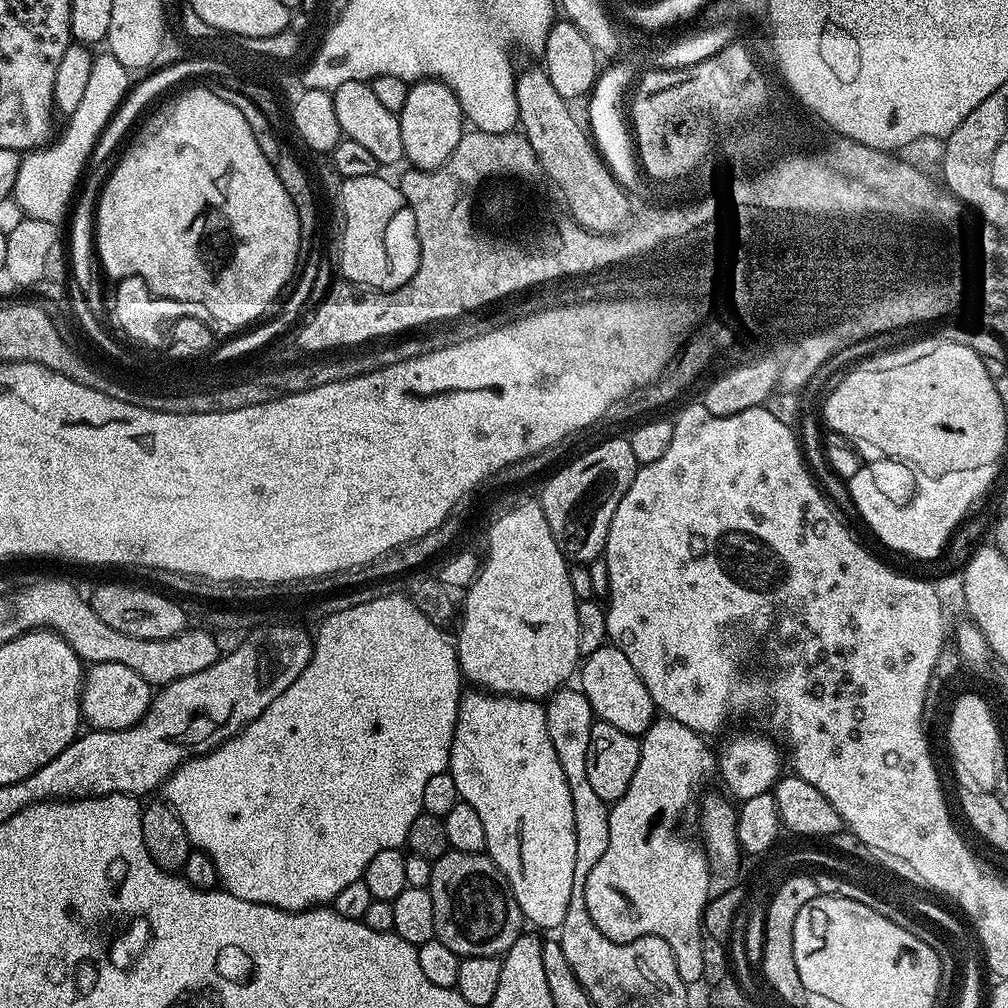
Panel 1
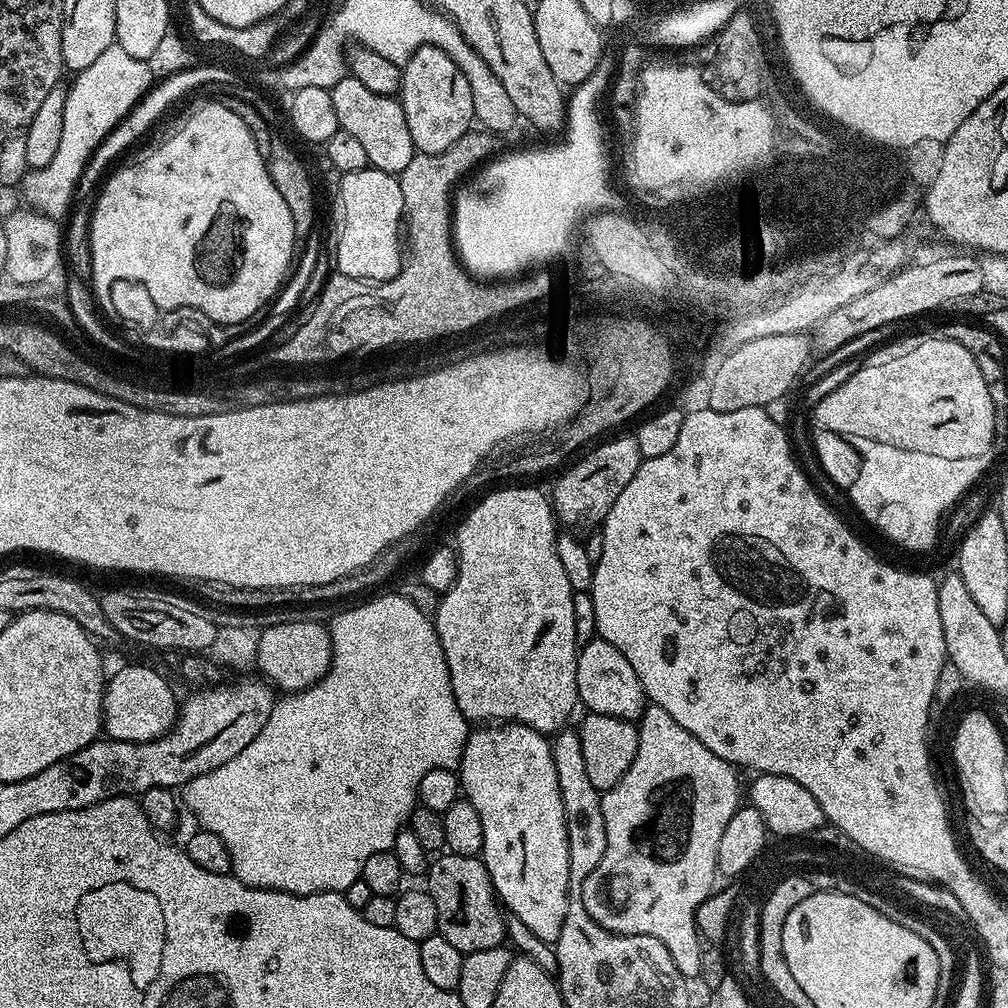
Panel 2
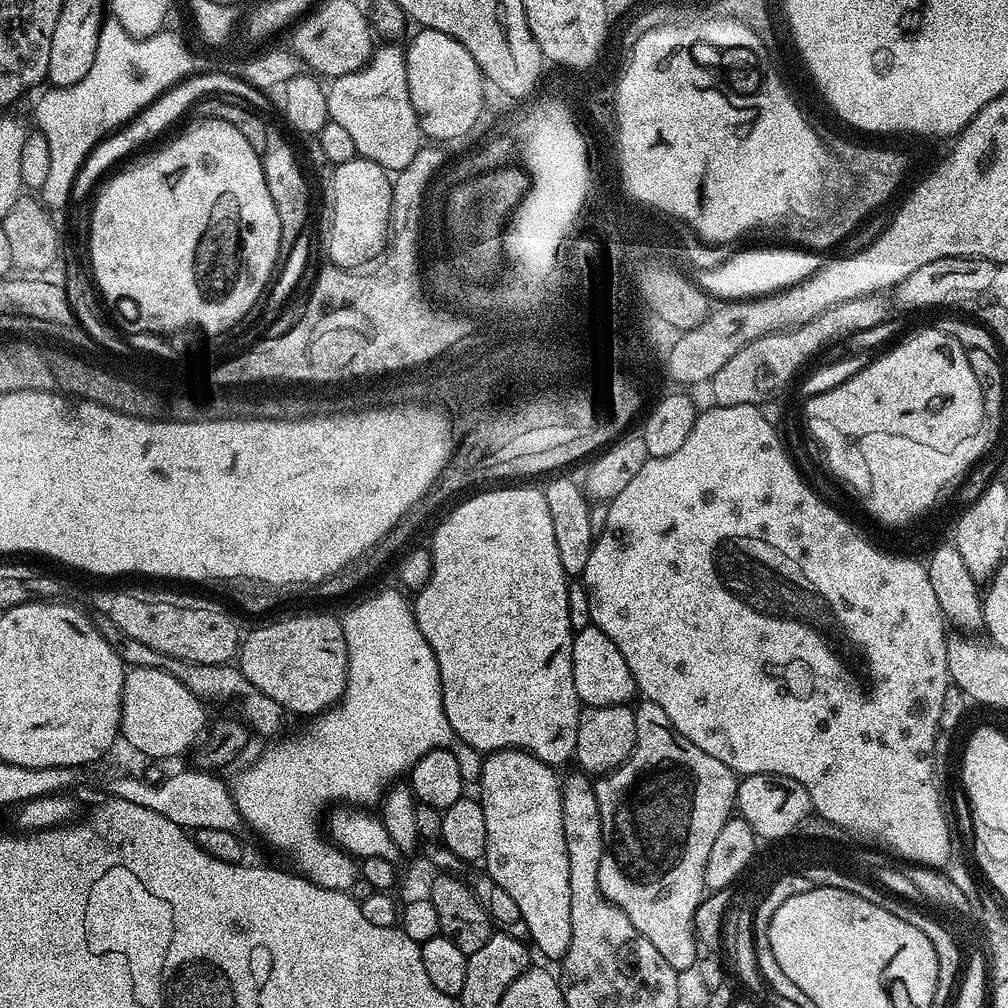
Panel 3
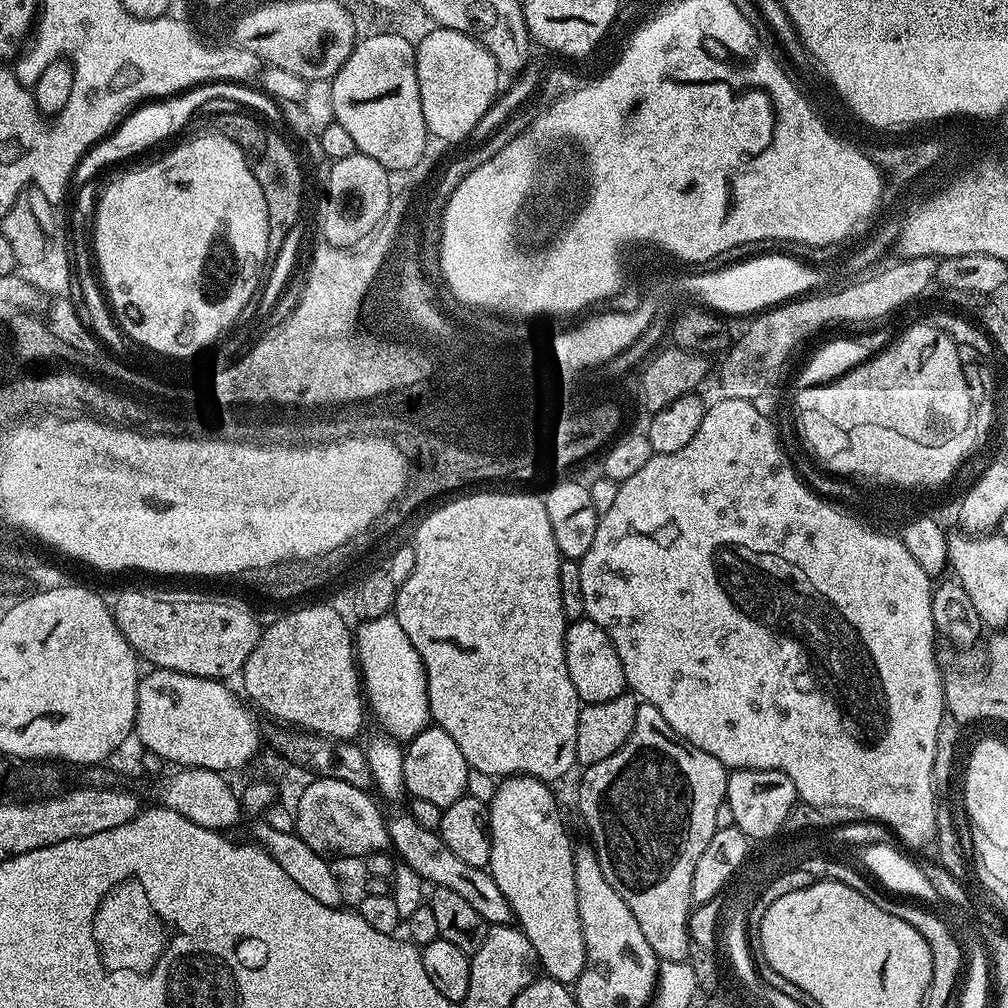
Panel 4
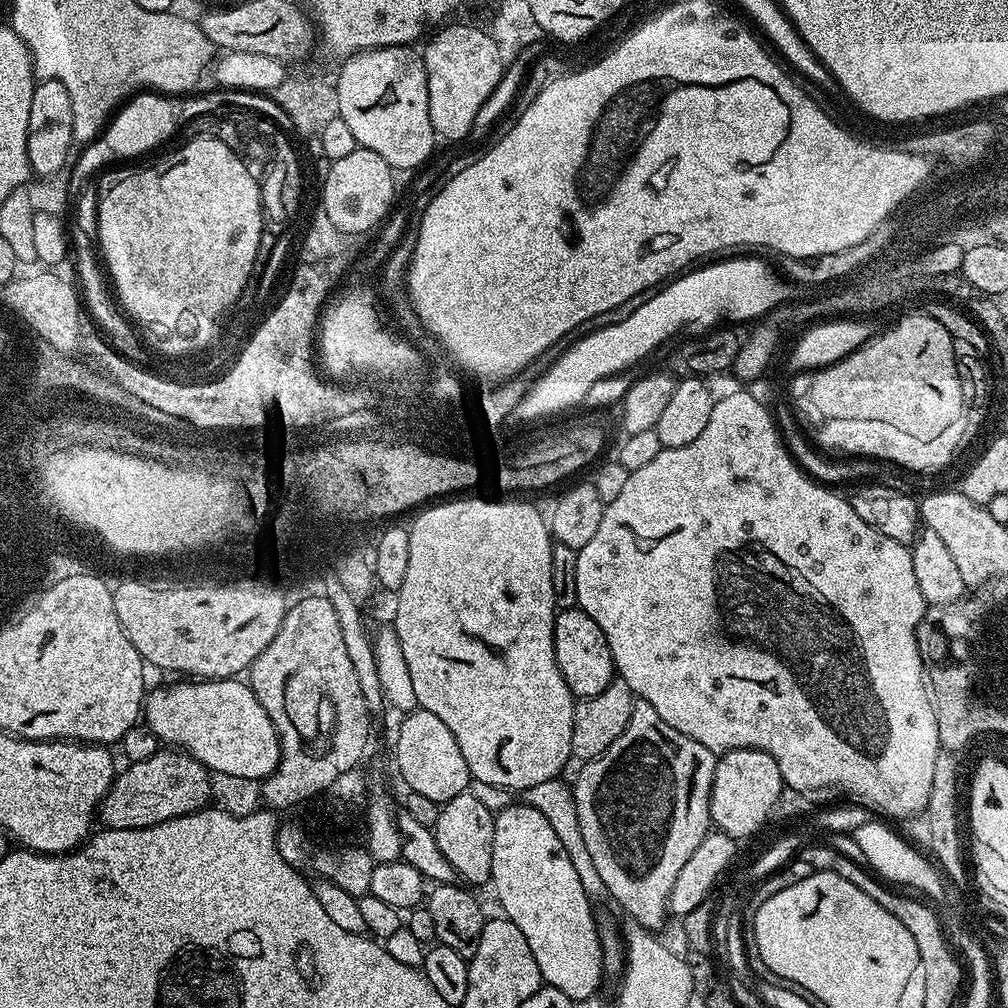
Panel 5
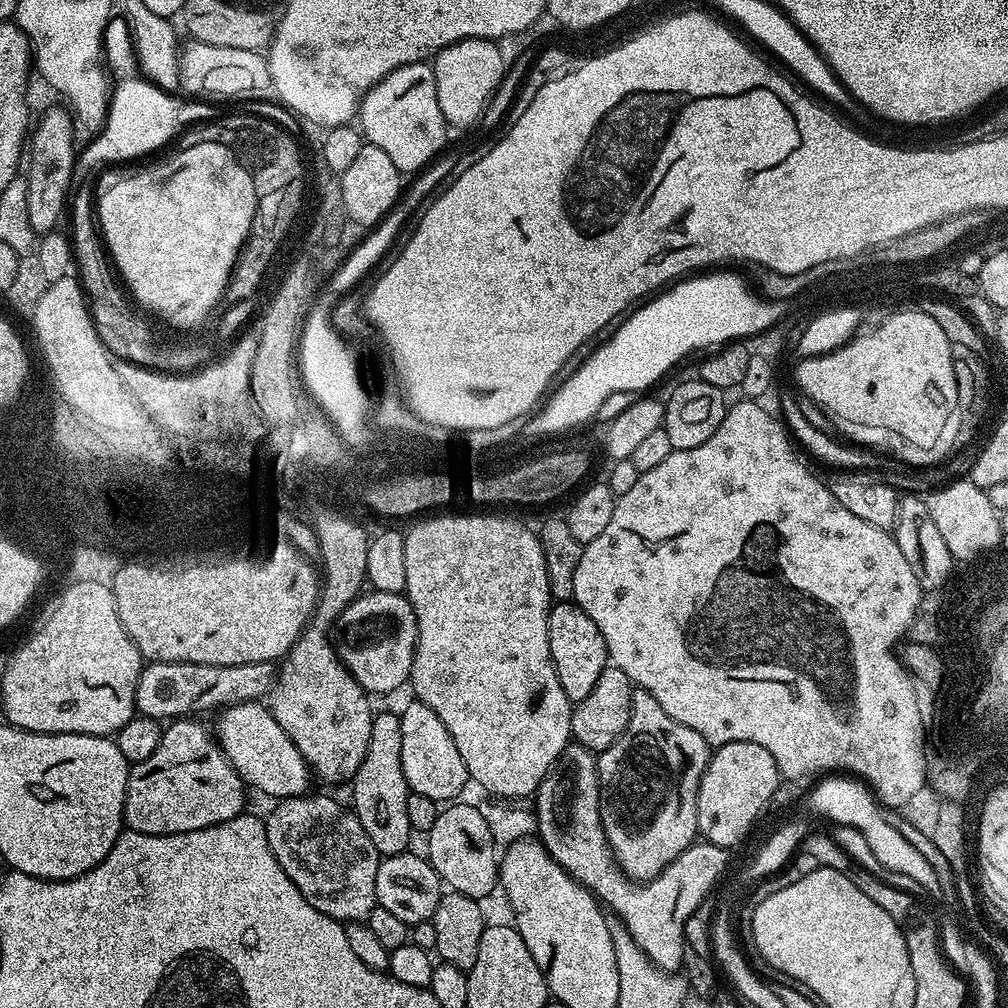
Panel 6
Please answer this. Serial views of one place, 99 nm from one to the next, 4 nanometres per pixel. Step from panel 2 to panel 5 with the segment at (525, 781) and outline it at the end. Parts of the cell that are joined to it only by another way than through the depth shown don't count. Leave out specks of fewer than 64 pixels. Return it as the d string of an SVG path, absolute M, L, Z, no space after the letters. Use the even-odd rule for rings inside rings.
M513 802L508 808L495 813L494 822L494 858L492 859L492 879L490 888L496 891L500 899L503 915L518 930L522 930L526 942L530 942L530 954L534 954L534 962L538 962L541 981L549 988L562 990L572 1001L588 1000L600 988L600 979L606 976L604 971L604 955L600 945L600 928L596 924L596 916L592 913L594 904L578 880L561 839L550 826L546 817L527 802Z

